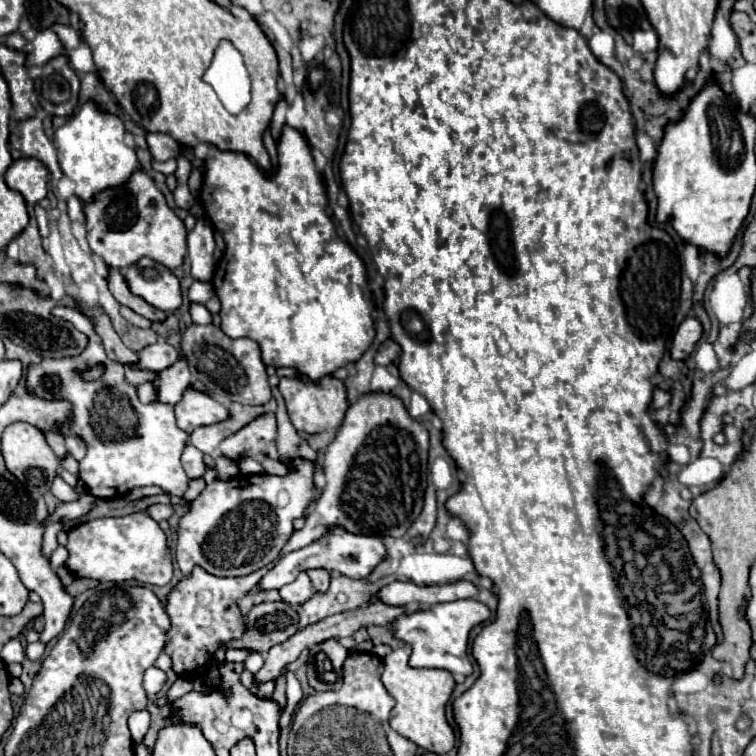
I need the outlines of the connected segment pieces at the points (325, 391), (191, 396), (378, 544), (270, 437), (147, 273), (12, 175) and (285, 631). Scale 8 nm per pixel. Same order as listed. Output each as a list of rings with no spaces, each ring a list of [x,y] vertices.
[[[327,375],[319,381],[311,381],[311,379],[299,381],[299,379],[285,379],[283,377],[279,383],[279,391],[285,397],[291,423],[295,425],[297,431],[305,431],[305,433],[321,433],[327,427],[337,429],[345,417],[347,407],[349,407],[343,381],[335,379],[333,375]]]
[[[187,389],[183,393],[183,399],[175,405],[175,417],[179,429],[193,433],[193,429],[197,427],[215,425],[229,419],[229,411],[209,395]]]
[[[333,527],[329,529],[329,533],[325,537],[321,537],[319,541],[297,549],[293,553],[287,553],[283,557],[277,559],[275,567],[269,569],[261,581],[253,587],[255,591],[269,591],[269,589],[281,589],[283,585],[291,583],[301,571],[307,569],[317,569],[317,567],[325,567],[329,571],[339,571],[351,579],[363,579],[367,577],[383,559],[385,559],[385,545],[381,541],[381,537],[373,537],[373,535],[353,535],[341,527]]]
[[[263,415],[245,425],[241,431],[237,431],[233,437],[227,437],[219,451],[223,457],[231,461],[241,461],[245,457],[259,459],[267,455],[269,443],[273,443],[277,437],[277,423],[273,415]]]
[[[141,259],[133,263],[123,277],[133,295],[143,297],[149,305],[165,313],[173,313],[181,305],[177,277],[157,261]]]
[[[21,157],[11,163],[5,173],[5,183],[9,189],[19,191],[29,205],[39,203],[47,195],[47,179],[49,169],[31,157]]]
[[[261,603],[255,605],[245,617],[245,633],[239,639],[231,641],[235,649],[247,649],[257,653],[267,653],[273,645],[287,641],[293,633],[299,631],[297,611],[287,603]]]

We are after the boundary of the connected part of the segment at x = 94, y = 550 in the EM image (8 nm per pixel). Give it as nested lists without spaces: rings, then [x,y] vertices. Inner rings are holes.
[[[133,513],[125,517],[91,519],[69,531],[69,559],[67,569],[75,577],[89,577],[97,581],[141,581],[149,585],[167,585],[173,575],[171,549],[159,523],[147,513]]]

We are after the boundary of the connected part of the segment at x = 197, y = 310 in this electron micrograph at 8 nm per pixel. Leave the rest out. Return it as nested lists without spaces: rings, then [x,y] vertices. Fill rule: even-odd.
[[[189,303],[189,313],[191,313],[193,323],[197,323],[197,325],[209,325],[211,323],[211,313],[205,309],[205,305]]]

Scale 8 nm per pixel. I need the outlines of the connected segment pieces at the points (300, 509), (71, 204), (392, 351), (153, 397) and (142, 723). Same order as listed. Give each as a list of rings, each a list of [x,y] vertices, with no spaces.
[[[295,459],[295,471],[291,471],[285,477],[267,475],[267,473],[247,475],[247,477],[237,475],[231,481],[209,483],[205,491],[191,503],[189,513],[179,521],[175,559],[183,577],[189,577],[193,567],[197,565],[217,577],[241,577],[273,563],[279,557],[281,549],[285,547],[285,541],[289,541],[293,533],[293,521],[305,515],[305,509],[317,495],[313,485],[313,473],[315,473],[313,463]]]
[[[73,195],[73,197],[67,199],[67,213],[69,213],[69,217],[73,221],[85,221],[85,217],[83,217],[83,203],[81,203],[79,197]]]
[[[393,339],[383,341],[383,343],[379,345],[377,355],[375,355],[375,363],[377,363],[377,365],[383,365],[383,367],[387,367],[389,363],[395,363],[395,359],[399,357],[399,349],[401,349],[401,347],[399,347]]]
[[[151,381],[143,383],[137,391],[139,391],[139,399],[141,401],[157,401],[157,387]]]
[[[135,711],[129,717],[129,729],[131,729],[131,735],[133,735],[135,743],[139,743],[145,737],[147,727],[149,727],[149,713],[147,711]]]

